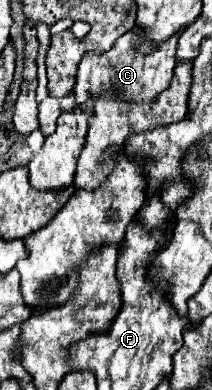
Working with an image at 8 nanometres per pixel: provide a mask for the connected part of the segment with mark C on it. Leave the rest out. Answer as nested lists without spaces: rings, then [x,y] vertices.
[[[133,32],[123,34],[109,52],[101,56],[87,56],[79,70],[77,70],[77,84],[73,88],[75,92],[75,102],[83,104],[85,100],[93,98],[115,98],[119,96],[125,102],[151,102],[155,96],[159,96],[171,82],[173,68],[175,68],[175,46],[177,46],[177,36],[171,36],[163,44],[159,44],[151,54],[143,56],[135,52],[135,40],[137,36]]]

